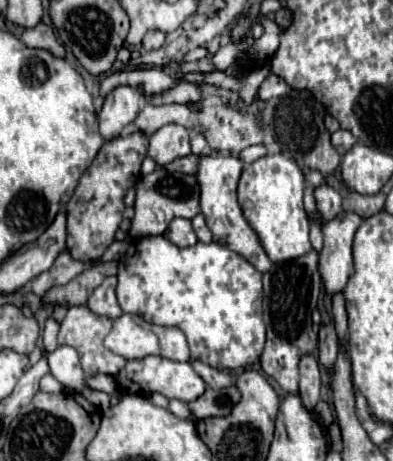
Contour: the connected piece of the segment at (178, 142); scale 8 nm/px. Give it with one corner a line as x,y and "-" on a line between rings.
164,125
148,137
148,157
158,165
166,165
186,155
190,155
190,137
182,125

